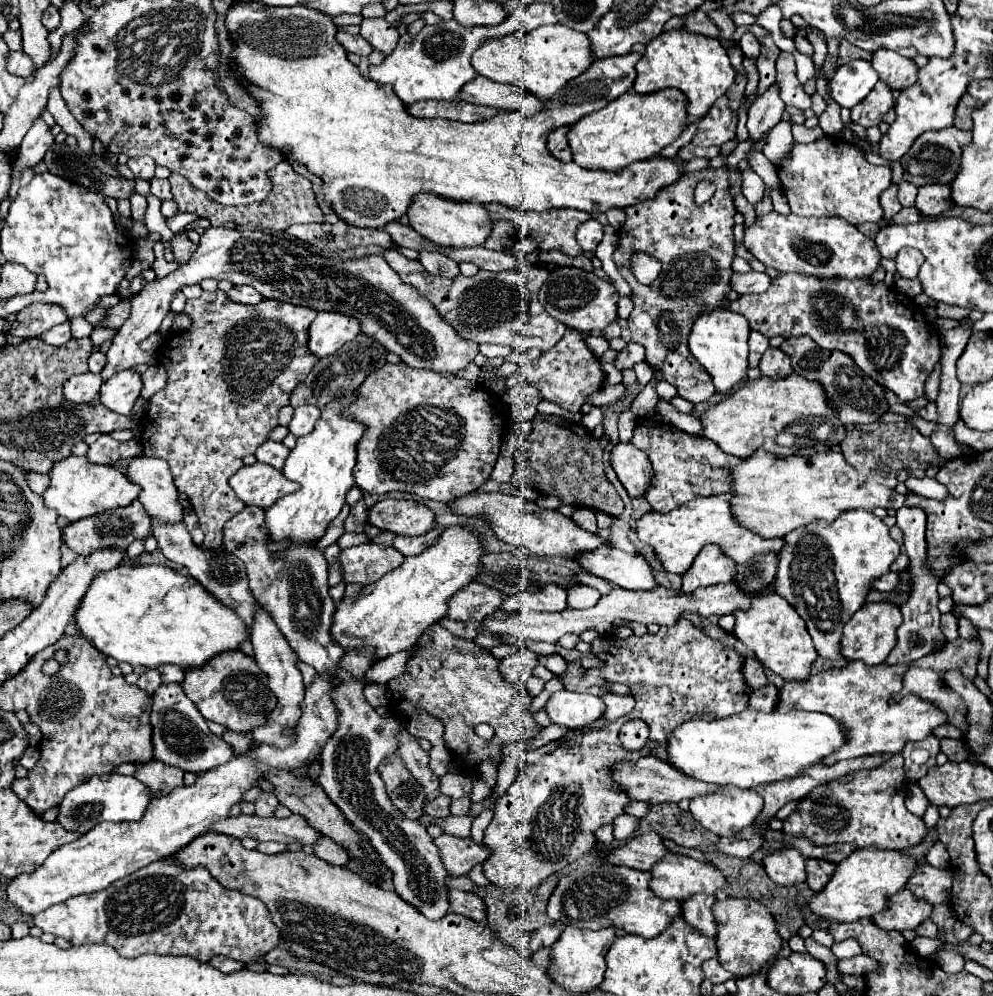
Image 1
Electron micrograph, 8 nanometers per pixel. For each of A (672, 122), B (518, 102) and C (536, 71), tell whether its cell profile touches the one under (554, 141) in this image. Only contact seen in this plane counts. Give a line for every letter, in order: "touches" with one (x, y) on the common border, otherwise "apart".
A: touches (568, 144)
B: apart
C: apart

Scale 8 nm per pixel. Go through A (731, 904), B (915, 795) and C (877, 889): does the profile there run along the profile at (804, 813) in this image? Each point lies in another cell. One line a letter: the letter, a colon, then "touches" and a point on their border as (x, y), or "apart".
A: apart
B: touches (905, 805)
C: touches (881, 848)

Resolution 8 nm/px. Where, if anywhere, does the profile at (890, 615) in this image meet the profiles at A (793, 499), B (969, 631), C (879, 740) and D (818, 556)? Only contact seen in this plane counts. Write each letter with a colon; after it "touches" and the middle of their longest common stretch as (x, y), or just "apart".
A: apart
B: apart
C: touches (864, 663)
D: touches (842, 630)

